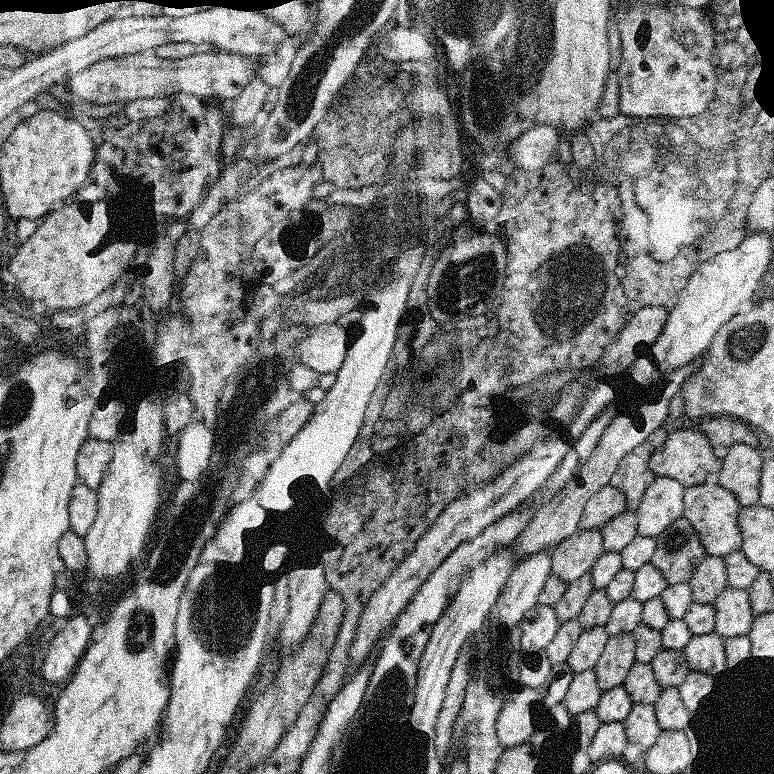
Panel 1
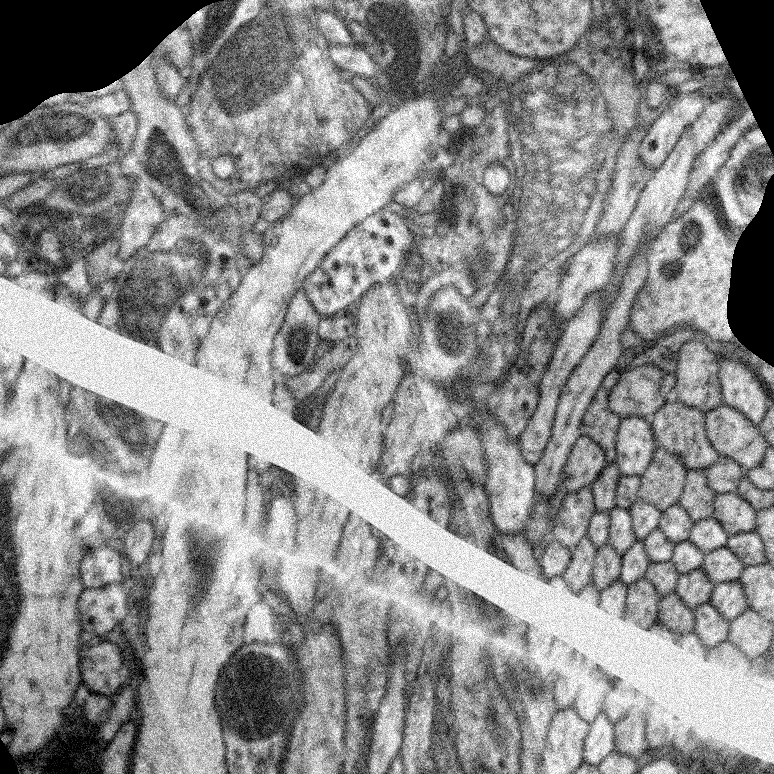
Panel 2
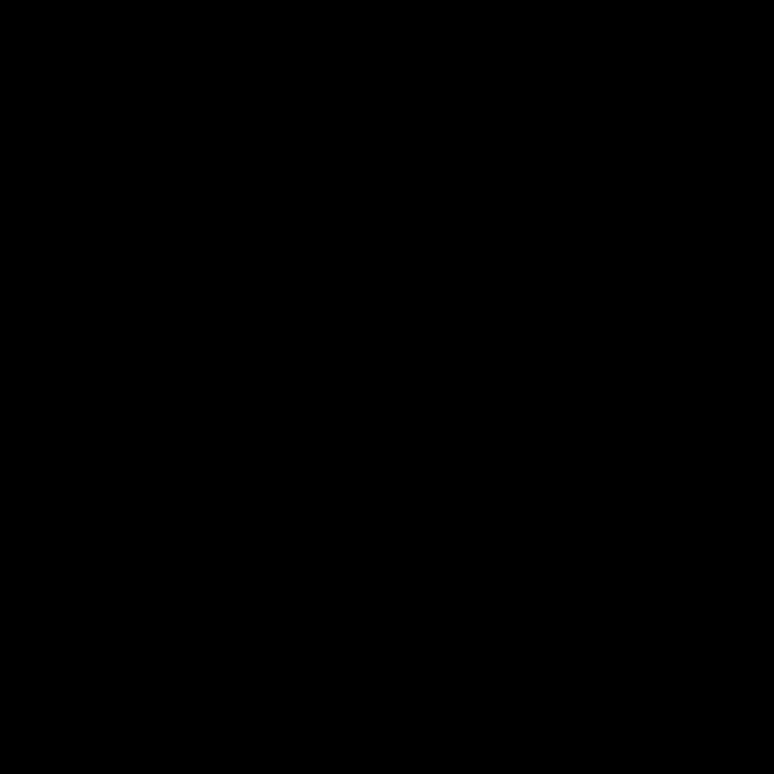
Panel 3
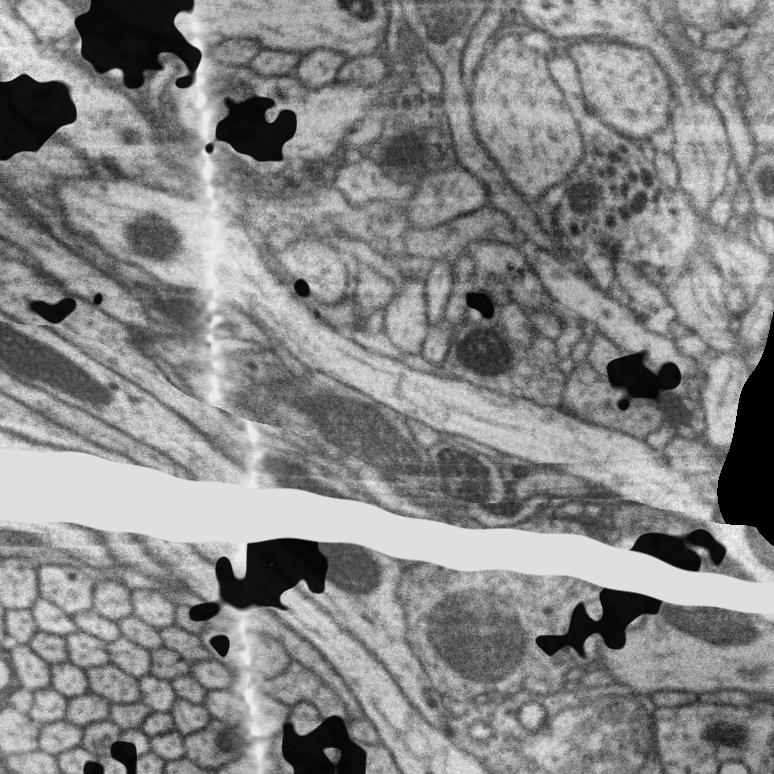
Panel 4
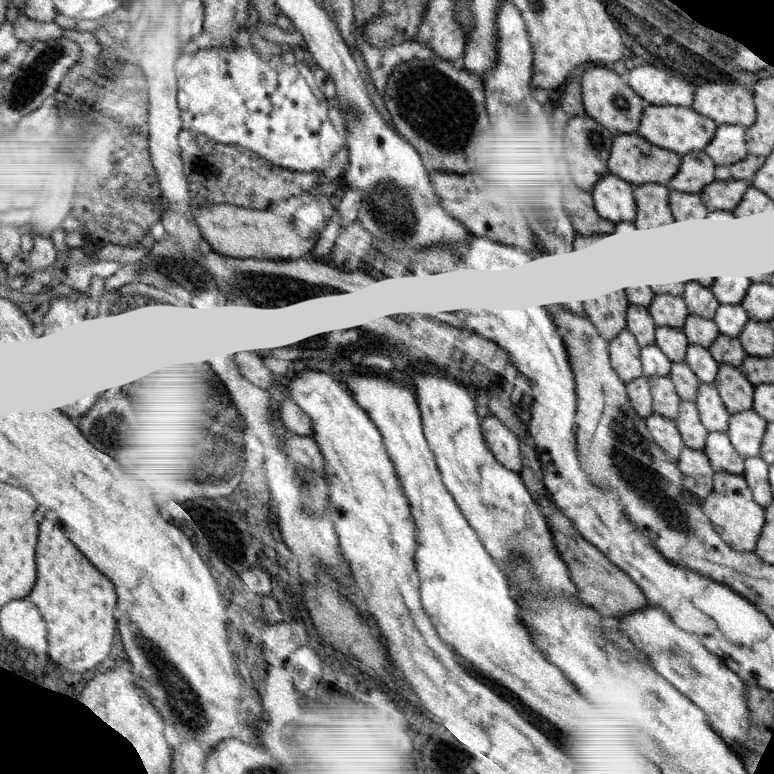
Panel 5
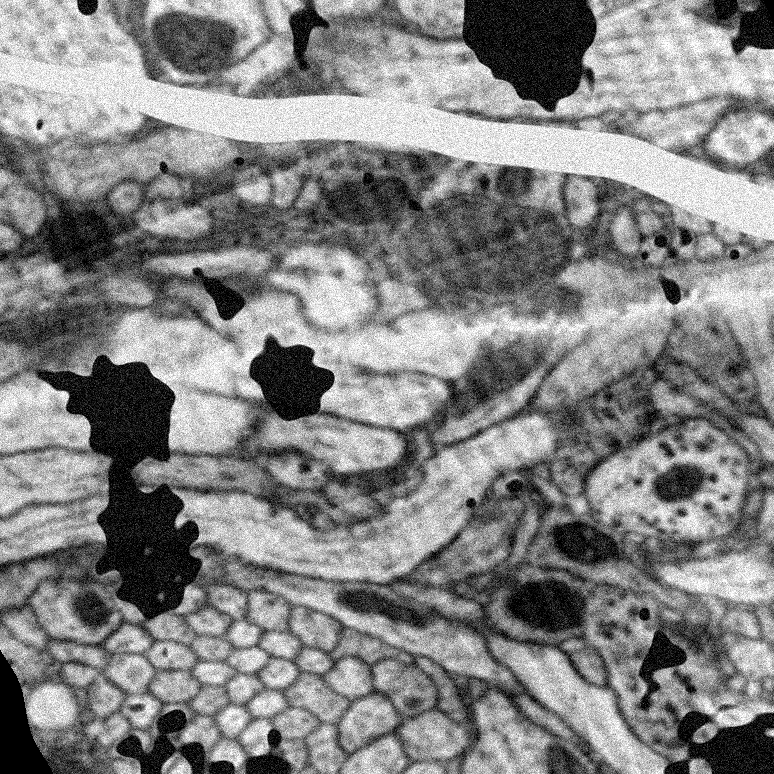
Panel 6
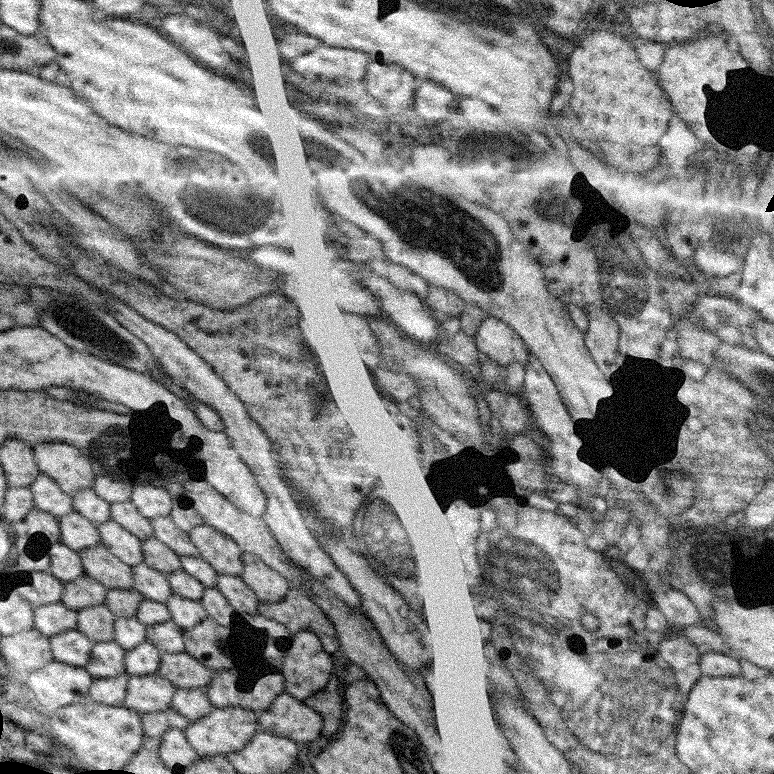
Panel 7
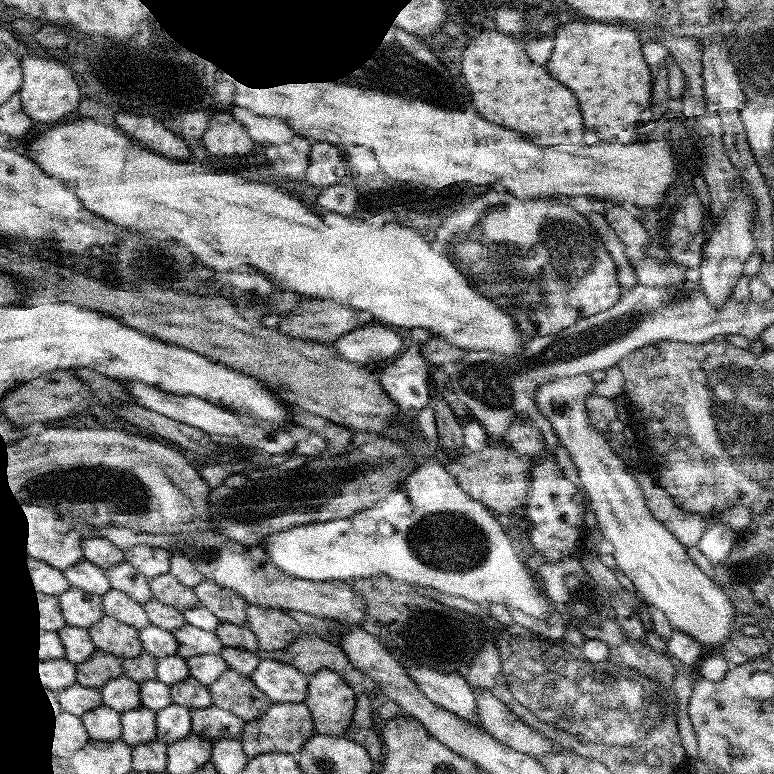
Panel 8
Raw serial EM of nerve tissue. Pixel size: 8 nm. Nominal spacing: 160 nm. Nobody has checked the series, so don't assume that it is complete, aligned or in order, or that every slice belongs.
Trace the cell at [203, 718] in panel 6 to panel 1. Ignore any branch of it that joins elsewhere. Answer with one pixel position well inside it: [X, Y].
[670, 665]

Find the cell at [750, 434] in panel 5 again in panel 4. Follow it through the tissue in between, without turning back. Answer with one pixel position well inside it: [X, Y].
[87, 650]

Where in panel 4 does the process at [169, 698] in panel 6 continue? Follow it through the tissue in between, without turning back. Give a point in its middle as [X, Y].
[108, 681]

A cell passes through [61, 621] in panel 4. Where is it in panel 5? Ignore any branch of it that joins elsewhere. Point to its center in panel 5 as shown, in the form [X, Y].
[754, 471]

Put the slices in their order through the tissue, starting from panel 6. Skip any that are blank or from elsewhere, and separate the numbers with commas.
6, 5, 8, 2, 7, 1, 4

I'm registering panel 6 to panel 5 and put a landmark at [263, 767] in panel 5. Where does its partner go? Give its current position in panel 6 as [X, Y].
[212, 49]

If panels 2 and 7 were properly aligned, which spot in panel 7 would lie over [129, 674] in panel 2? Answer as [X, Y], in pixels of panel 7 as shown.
[311, 91]

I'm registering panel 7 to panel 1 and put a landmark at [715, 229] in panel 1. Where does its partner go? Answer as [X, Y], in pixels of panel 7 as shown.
[567, 723]

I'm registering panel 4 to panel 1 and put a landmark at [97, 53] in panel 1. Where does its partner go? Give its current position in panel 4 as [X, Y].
[725, 153]

